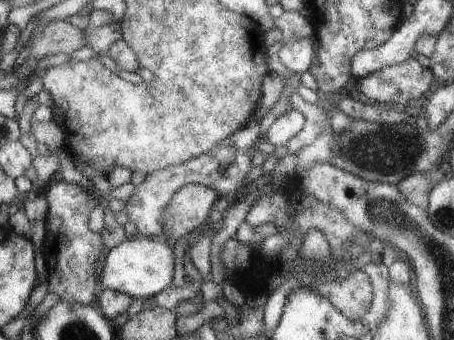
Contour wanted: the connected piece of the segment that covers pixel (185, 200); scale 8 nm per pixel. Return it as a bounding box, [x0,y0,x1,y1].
[163,184,220,244]

